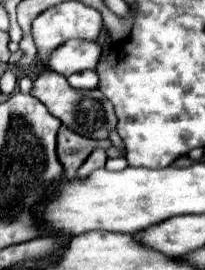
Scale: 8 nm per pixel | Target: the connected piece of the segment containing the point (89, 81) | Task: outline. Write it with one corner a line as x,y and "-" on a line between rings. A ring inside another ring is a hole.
80,71
68,77
68,83
76,89
96,89
98,87
98,73
96,71

